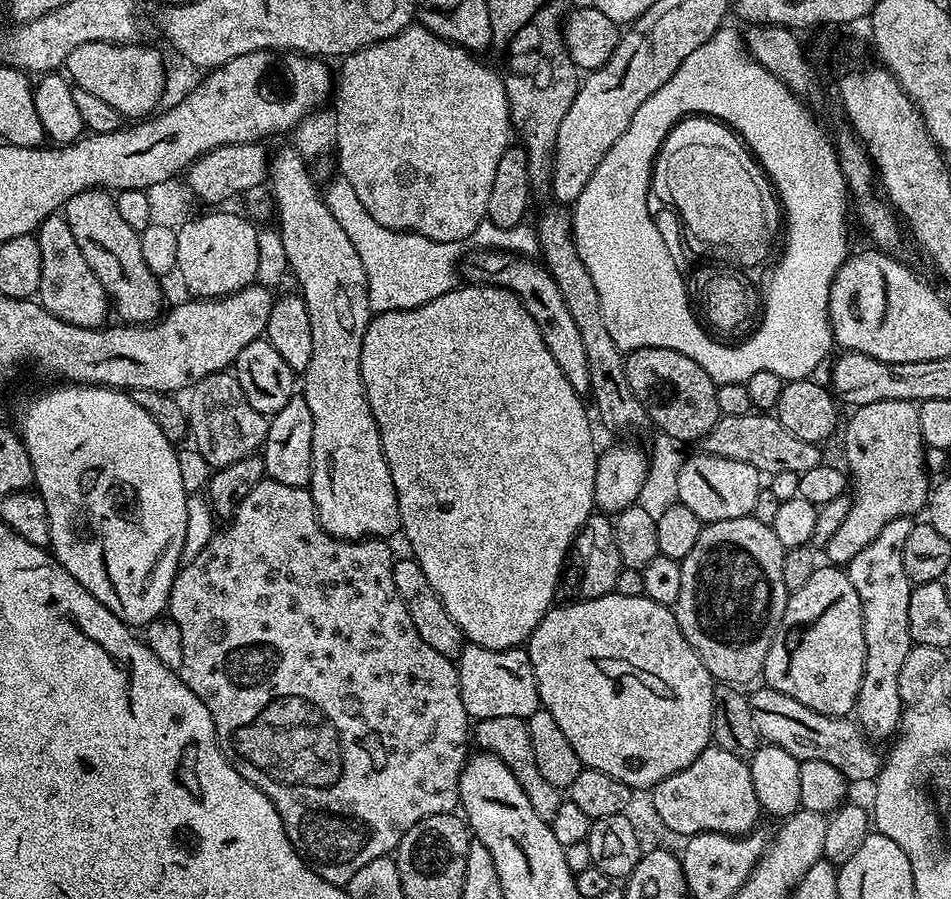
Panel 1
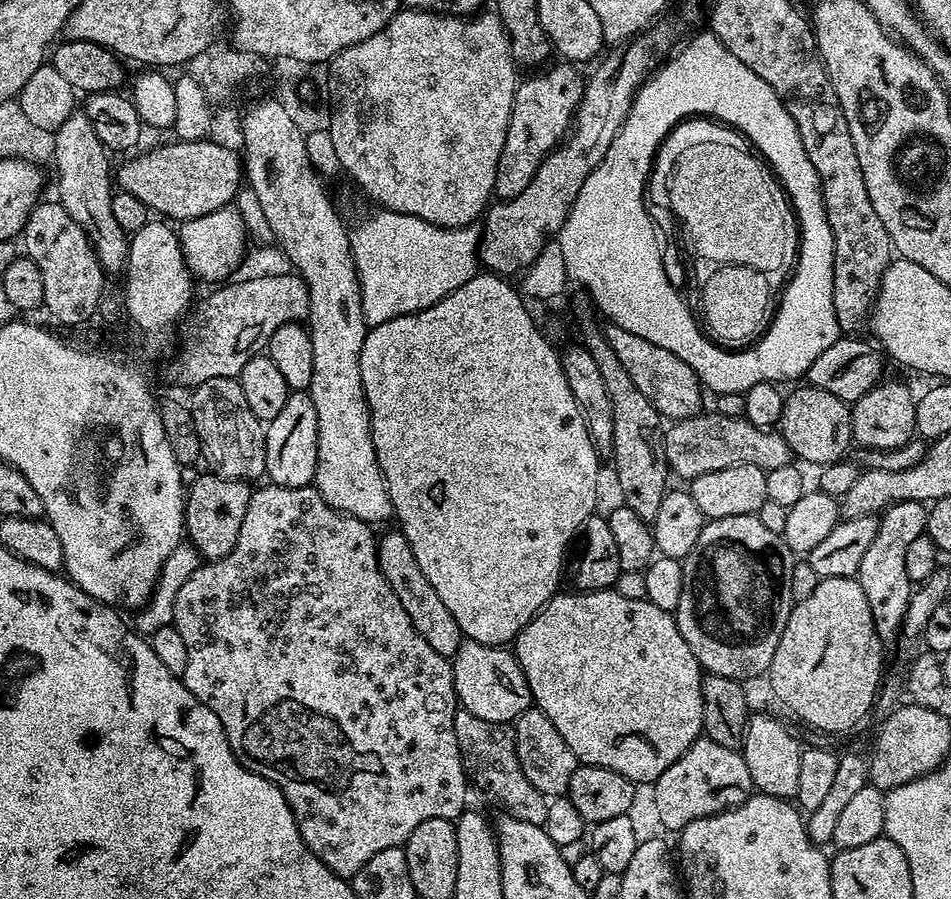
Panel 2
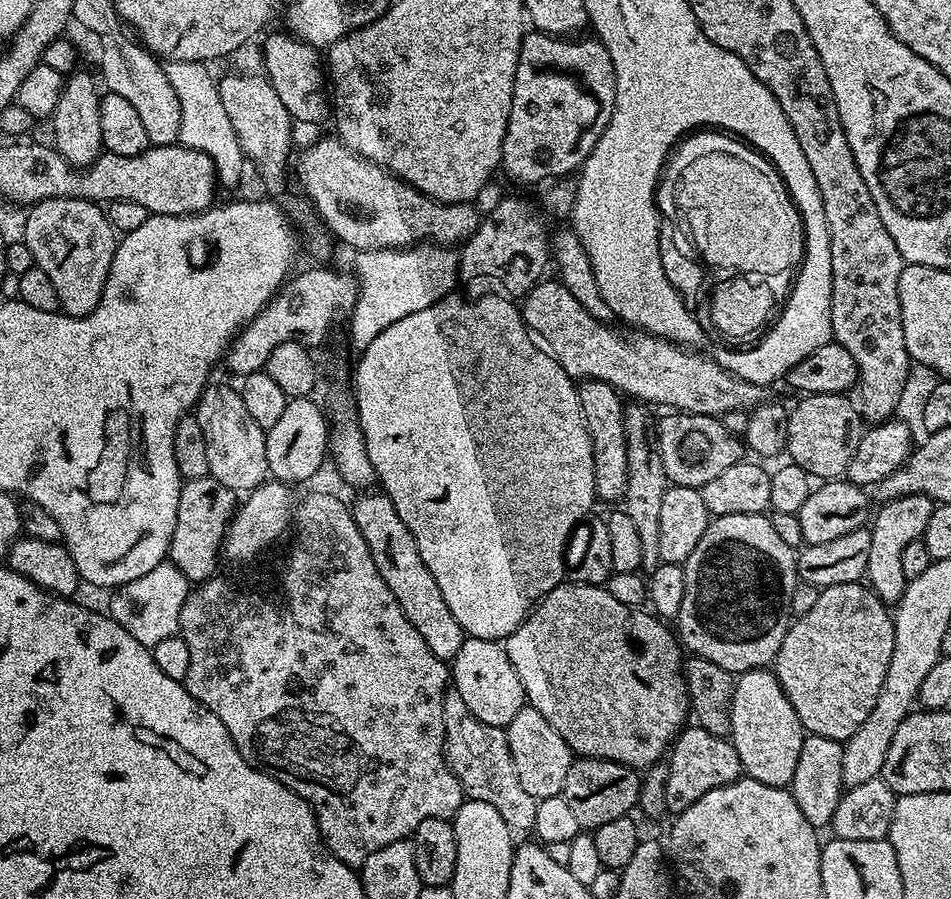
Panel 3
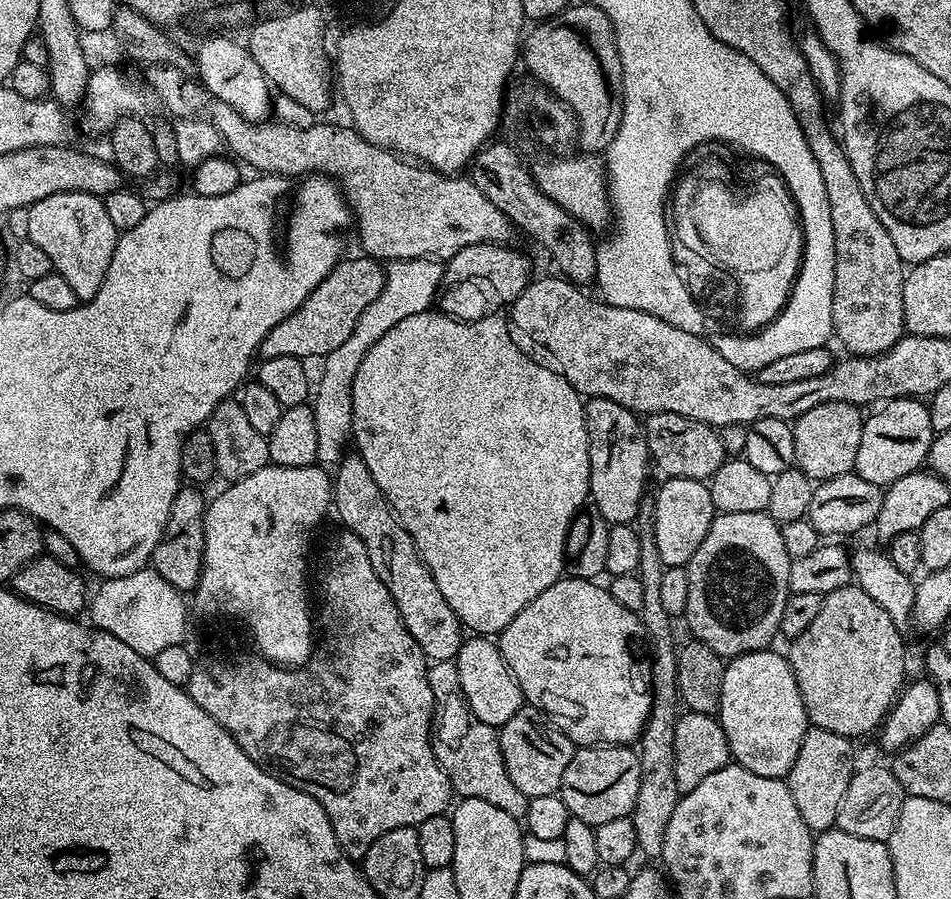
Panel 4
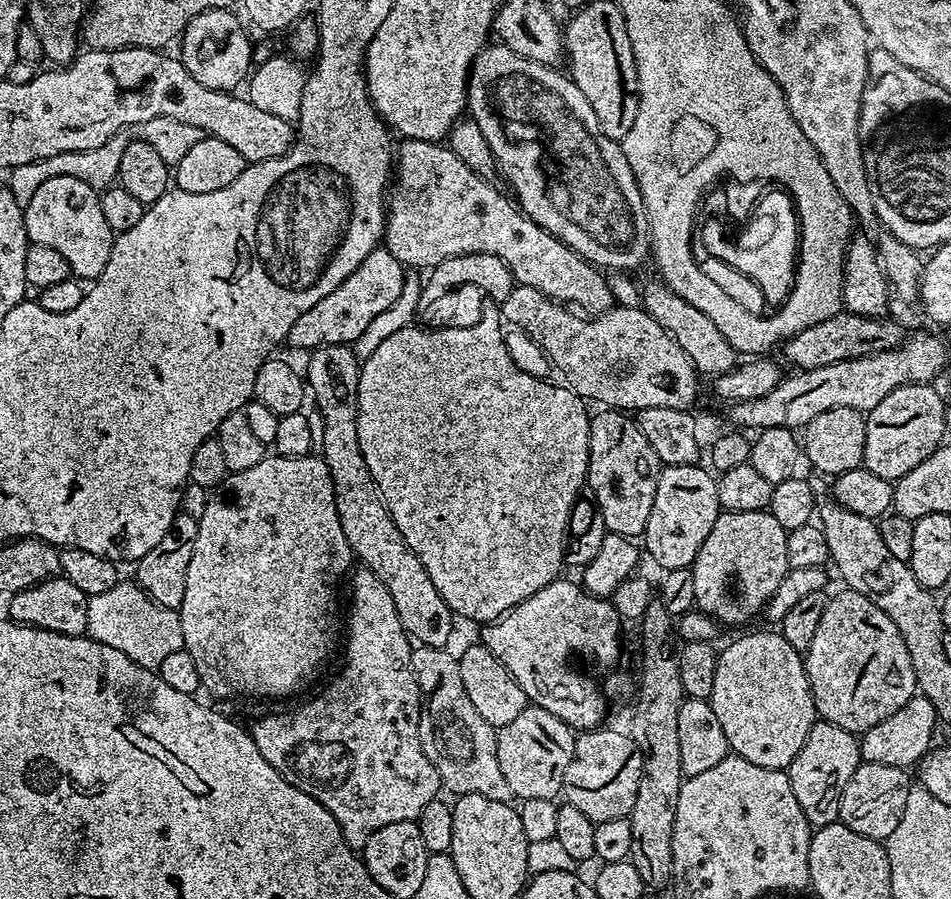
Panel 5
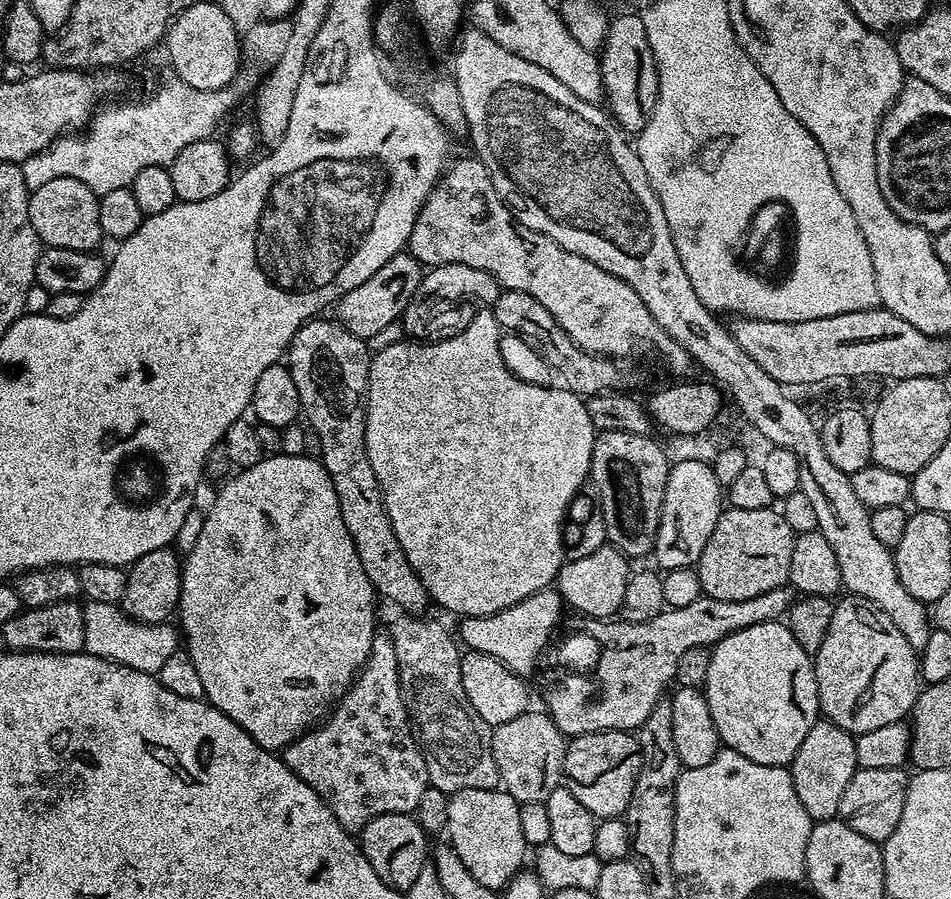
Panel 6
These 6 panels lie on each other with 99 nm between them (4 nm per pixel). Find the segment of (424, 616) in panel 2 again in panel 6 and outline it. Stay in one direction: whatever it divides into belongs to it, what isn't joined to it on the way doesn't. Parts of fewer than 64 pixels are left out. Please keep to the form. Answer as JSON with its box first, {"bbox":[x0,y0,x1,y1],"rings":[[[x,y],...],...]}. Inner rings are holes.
{"bbox":[286,318,430,614],"rings":[[[313,318],[294,334],[286,353],[286,366],[298,386],[298,398],[307,427],[318,434],[322,442],[321,464],[334,482],[334,494],[338,494],[338,506],[342,510],[342,522],[354,538],[358,558],[362,558],[362,570],[374,585],[377,593],[400,607],[404,614],[420,614],[430,604],[426,586],[418,578],[414,566],[406,562],[402,546],[394,534],[394,526],[386,514],[384,494],[374,478],[370,458],[366,454],[366,430],[364,429],[364,405],[368,394],[368,368],[373,353],[366,341],[350,334],[350,330],[335,319]]]}

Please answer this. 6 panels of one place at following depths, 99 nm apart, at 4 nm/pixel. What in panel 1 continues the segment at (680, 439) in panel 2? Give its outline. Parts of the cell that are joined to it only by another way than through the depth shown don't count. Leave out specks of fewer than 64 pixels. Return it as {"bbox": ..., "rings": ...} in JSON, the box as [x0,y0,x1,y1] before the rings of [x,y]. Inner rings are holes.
{"bbox":[702,410,825,474],"rings":[[[753,410],[741,416],[721,416],[715,426],[705,434],[702,441],[703,451],[712,456],[734,458],[734,462],[746,462],[761,474],[773,472],[805,472],[814,466],[825,463],[821,445],[802,442],[802,438],[790,434],[786,426],[772,414],[761,414]]]}

